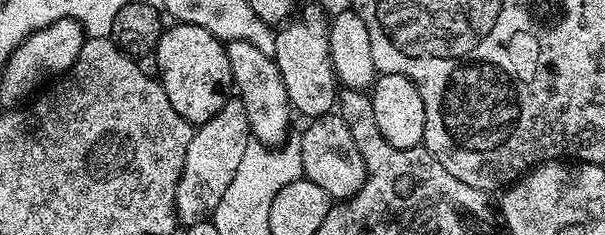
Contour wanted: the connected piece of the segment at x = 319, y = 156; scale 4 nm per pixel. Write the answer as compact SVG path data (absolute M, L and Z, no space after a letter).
M338 113L321 115L319 119L311 119L305 125L306 132L300 135L303 176L320 185L331 200L349 199L364 185L366 166L360 157L360 149L356 149L356 141L352 141L352 133L348 133L348 125L344 125Z

